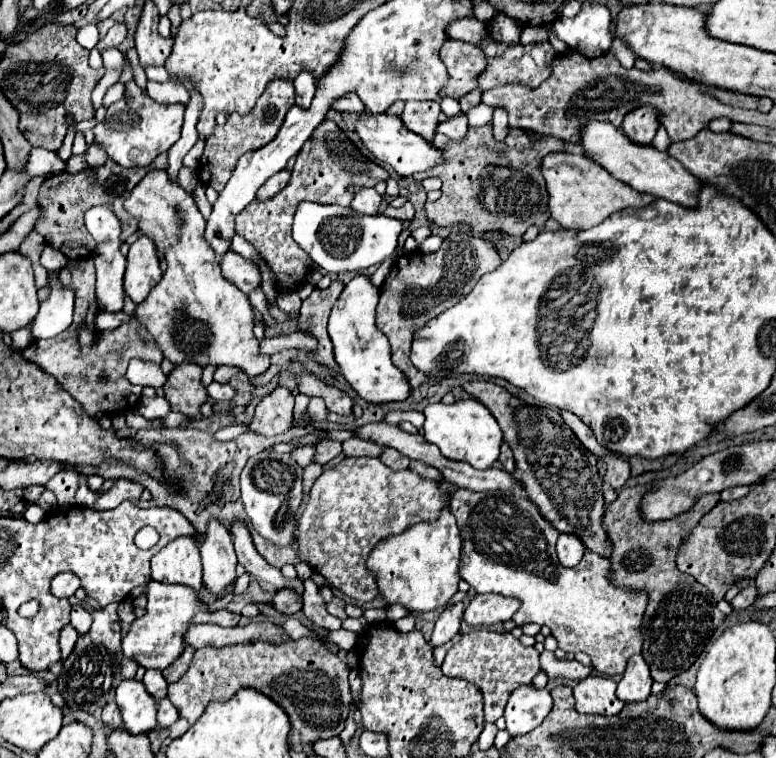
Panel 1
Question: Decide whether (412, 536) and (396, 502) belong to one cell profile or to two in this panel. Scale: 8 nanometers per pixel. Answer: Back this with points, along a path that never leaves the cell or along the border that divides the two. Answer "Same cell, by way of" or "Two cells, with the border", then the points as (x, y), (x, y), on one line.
Two cells, with the border (374, 548), (381, 539), (389, 538), (391, 535), (398, 535), (400, 532), (405, 531), (407, 527), (411, 527), (411, 525), (437, 519), (443, 508)

